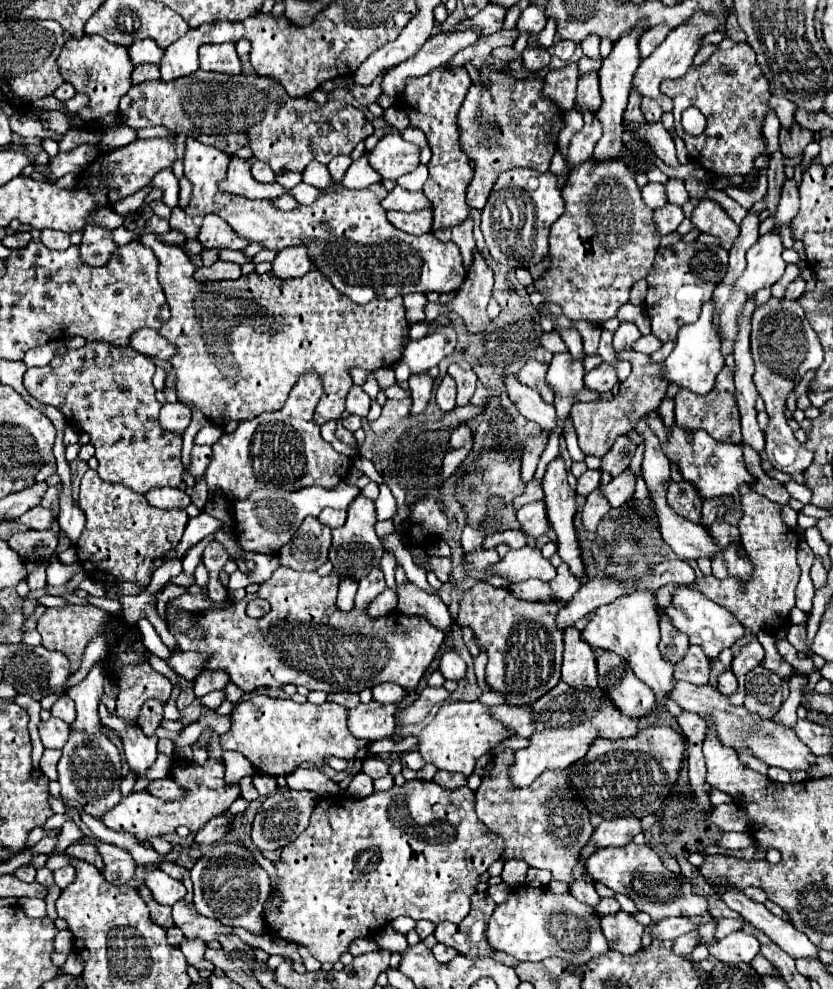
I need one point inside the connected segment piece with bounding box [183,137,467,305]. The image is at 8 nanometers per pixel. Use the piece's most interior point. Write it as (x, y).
(350, 241)

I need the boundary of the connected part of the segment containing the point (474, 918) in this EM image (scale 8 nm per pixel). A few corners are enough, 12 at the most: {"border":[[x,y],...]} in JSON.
{"border":[[487,893],[471,897],[471,913],[435,929],[439,943],[467,957],[491,957],[487,921],[495,909]]}

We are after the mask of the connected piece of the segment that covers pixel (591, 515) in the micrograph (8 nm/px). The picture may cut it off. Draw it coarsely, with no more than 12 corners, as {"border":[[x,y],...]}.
{"border":[[601,489],[587,497],[583,523],[597,529],[611,505]]}

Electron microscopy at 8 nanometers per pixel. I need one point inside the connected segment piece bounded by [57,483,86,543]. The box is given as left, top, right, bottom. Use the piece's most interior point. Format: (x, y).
(71, 519)

